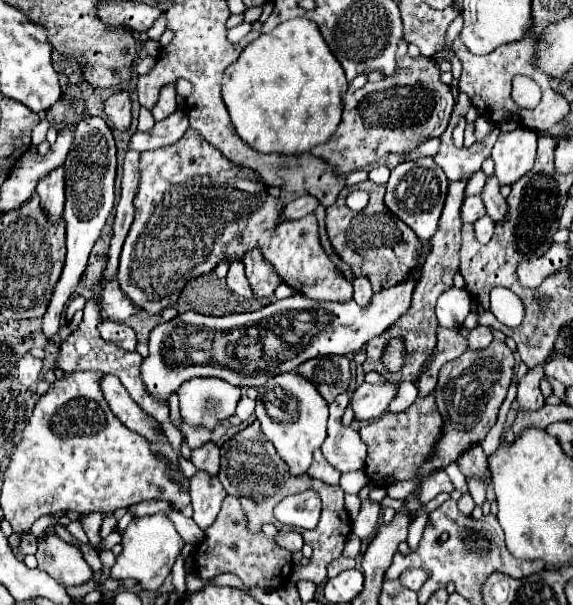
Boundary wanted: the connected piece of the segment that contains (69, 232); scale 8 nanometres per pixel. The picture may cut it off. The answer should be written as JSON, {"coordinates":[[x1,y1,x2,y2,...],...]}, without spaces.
{"coordinates":[[88,116,84,118,74,132,72,148,68,152,68,158,64,162,66,170,66,206,64,206,64,222,66,222,66,266,62,270,62,276,54,288,54,296,48,304,48,310,42,318,44,336,52,340,52,336,58,332,62,322,62,312,66,308,66,302,72,298,80,276,88,264,88,254,94,246,94,242,100,236,100,230,114,206,114,176,116,176,116,146,112,132,108,124,102,118]]}

